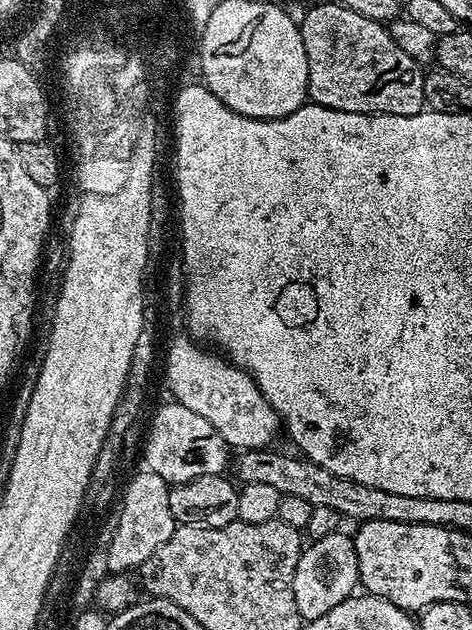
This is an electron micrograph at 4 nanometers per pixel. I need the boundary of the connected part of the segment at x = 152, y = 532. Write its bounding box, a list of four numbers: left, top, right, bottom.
[107,469,175,574]

